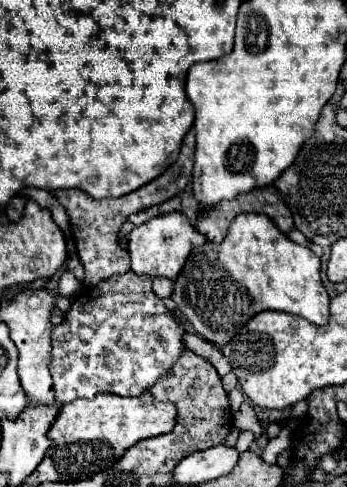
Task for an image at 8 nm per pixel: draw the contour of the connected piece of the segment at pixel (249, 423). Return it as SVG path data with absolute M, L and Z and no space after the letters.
M243 401L239 411L233 414L233 425L240 431L252 431L255 439L258 439L264 433L261 425L259 425L259 419L257 419L257 415L253 411L253 407L247 401Z

